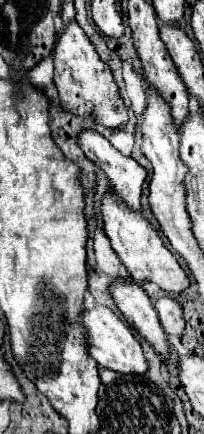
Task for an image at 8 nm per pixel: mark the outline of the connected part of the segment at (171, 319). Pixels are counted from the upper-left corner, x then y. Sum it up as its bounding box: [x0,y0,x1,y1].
[155,296,185,336]

